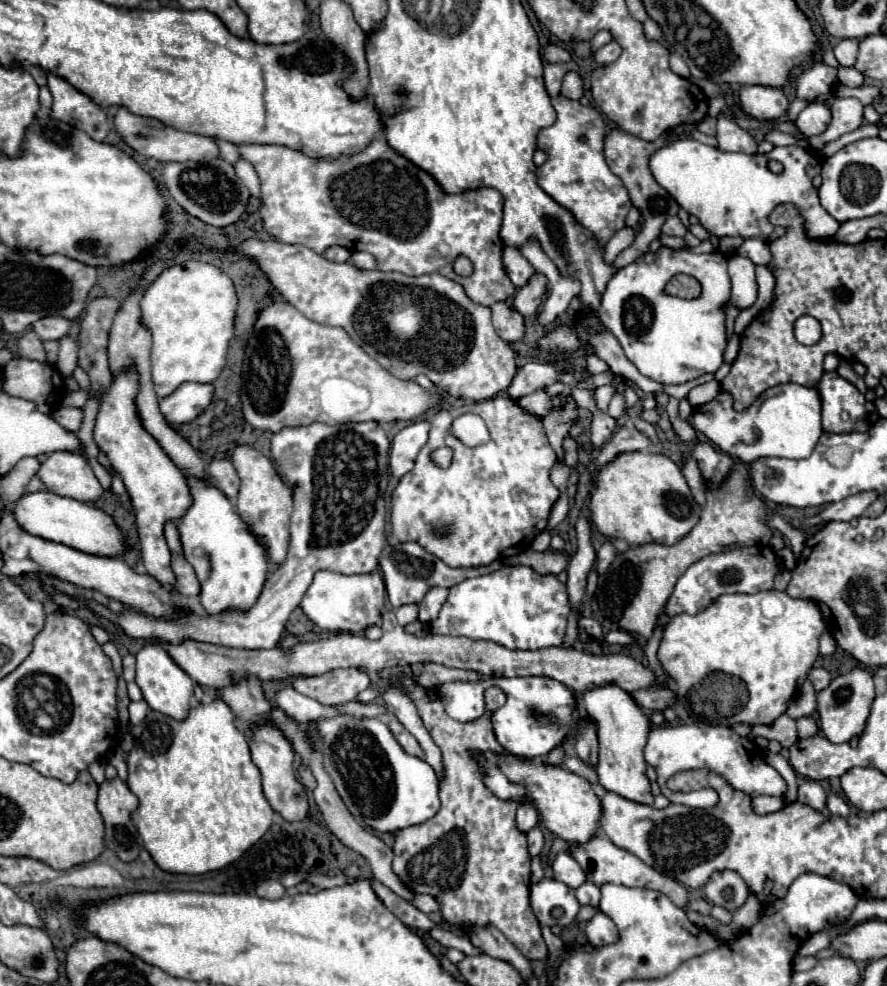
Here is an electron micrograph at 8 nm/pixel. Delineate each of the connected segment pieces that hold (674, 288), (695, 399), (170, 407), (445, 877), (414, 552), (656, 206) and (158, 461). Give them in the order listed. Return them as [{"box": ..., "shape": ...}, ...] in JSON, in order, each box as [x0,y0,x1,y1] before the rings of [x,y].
[{"box":[666,274,690,298],"shape":[[[688,274],[672,276],[670,282],[666,284],[666,294],[680,296],[680,298],[690,298],[690,276]]]},{"box":[688,380,720,408],"shape":[[[710,380],[710,382],[706,382],[706,384],[700,384],[700,386],[692,388],[690,394],[688,394],[688,400],[690,400],[690,404],[692,404],[694,408],[698,408],[698,406],[714,400],[718,392],[720,392],[720,384],[718,384],[716,380]]]},{"box":[160,384,212,424],"shape":[[[182,384],[172,396],[160,400],[160,412],[168,424],[192,422],[212,400],[212,384]]]},{"box":[392,674,548,960],"shape":[[[406,674],[396,676],[396,684],[408,694],[408,698],[414,702],[418,716],[424,720],[426,730],[442,750],[442,760],[444,760],[444,780],[440,782],[440,812],[426,820],[424,824],[404,828],[396,832],[396,842],[394,842],[394,862],[392,868],[394,872],[404,880],[406,886],[410,886],[414,892],[420,894],[432,894],[440,902],[440,914],[444,920],[456,926],[484,926],[484,924],[494,924],[526,958],[530,960],[542,960],[546,958],[548,950],[540,934],[538,920],[530,908],[530,860],[528,860],[528,846],[526,846],[526,836],[518,832],[516,828],[516,802],[504,802],[496,798],[482,782],[482,774],[472,760],[474,752],[480,750],[492,750],[492,752],[504,752],[500,744],[494,738],[492,724],[488,720],[488,714],[500,708],[504,704],[504,692],[500,688],[490,688],[486,692],[486,714],[480,720],[474,722],[458,722],[452,720],[446,712],[442,702],[436,698],[432,700],[428,696],[428,690],[420,686],[414,678]]]},{"box":[380,542,501,608],"shape":[[[414,542],[384,548],[384,552],[382,552],[382,556],[380,556],[380,568],[382,568],[382,574],[384,574],[386,592],[388,592],[390,604],[392,604],[394,608],[400,608],[400,606],[404,606],[404,604],[420,604],[422,598],[426,596],[426,592],[432,588],[432,584],[430,584],[428,580],[430,580],[432,572],[436,572],[436,570],[446,570],[448,576],[462,576],[460,580],[466,580],[466,578],[472,578],[472,576],[482,576],[482,574],[494,572],[494,570],[498,570],[500,567],[501,561],[496,560],[496,562],[492,562],[490,566],[478,566],[478,568],[450,568],[450,566],[446,566],[442,560],[438,560],[436,556],[424,552],[424,548],[420,548],[420,546],[414,544]]]},{"box":[604,128,678,268],"shape":[[[614,128],[610,132],[610,136],[606,138],[606,146],[604,146],[604,156],[606,156],[606,162],[610,166],[610,170],[624,182],[628,194],[630,194],[630,200],[632,204],[640,210],[642,218],[644,218],[644,226],[640,230],[640,234],[636,236],[636,240],[632,242],[630,248],[626,248],[616,260],[614,260],[614,266],[618,268],[624,268],[624,264],[632,264],[634,260],[638,260],[640,256],[644,256],[648,250],[650,250],[650,242],[656,240],[660,236],[660,230],[662,230],[662,224],[670,218],[670,216],[676,216],[678,214],[678,204],[676,200],[654,180],[652,172],[650,172],[650,156],[662,148],[666,143],[667,132],[662,134],[660,138],[654,142],[646,142],[646,140],[640,140],[632,134],[626,134],[618,128]]]},{"box":[96,370,192,584],"shape":[[[134,370],[122,372],[112,380],[112,388],[108,396],[100,396],[100,412],[96,418],[96,444],[100,450],[106,452],[112,466],[118,470],[118,474],[124,480],[124,486],[130,494],[134,516],[136,516],[136,530],[140,536],[142,546],[142,560],[150,576],[160,580],[162,584],[172,584],[174,574],[170,568],[170,550],[166,546],[164,538],[164,526],[166,522],[180,520],[188,508],[192,506],[192,494],[190,486],[184,476],[180,476],[180,470],[168,460],[166,452],[144,432],[140,418],[136,414],[136,398],[138,392],[138,376]]]}]

